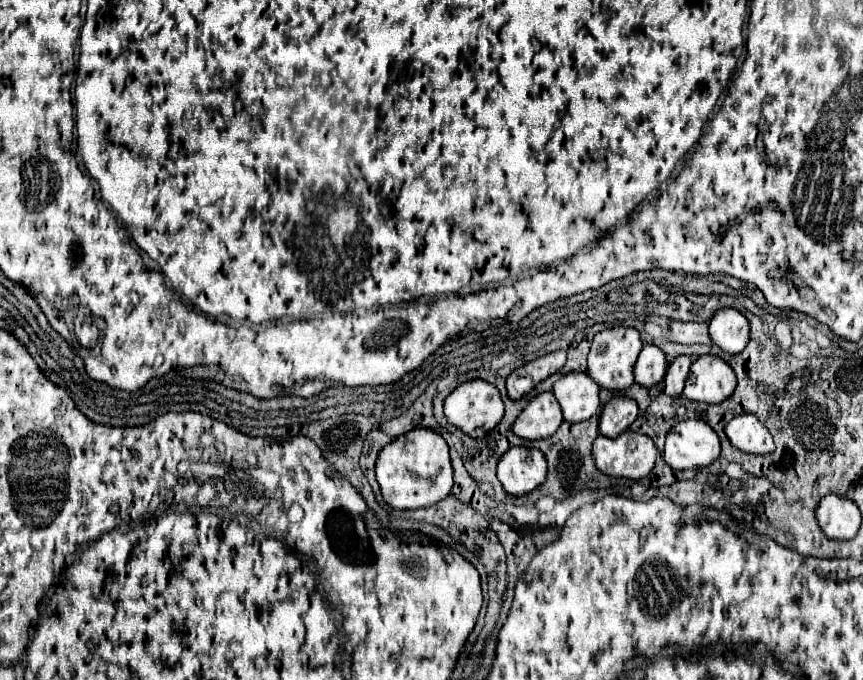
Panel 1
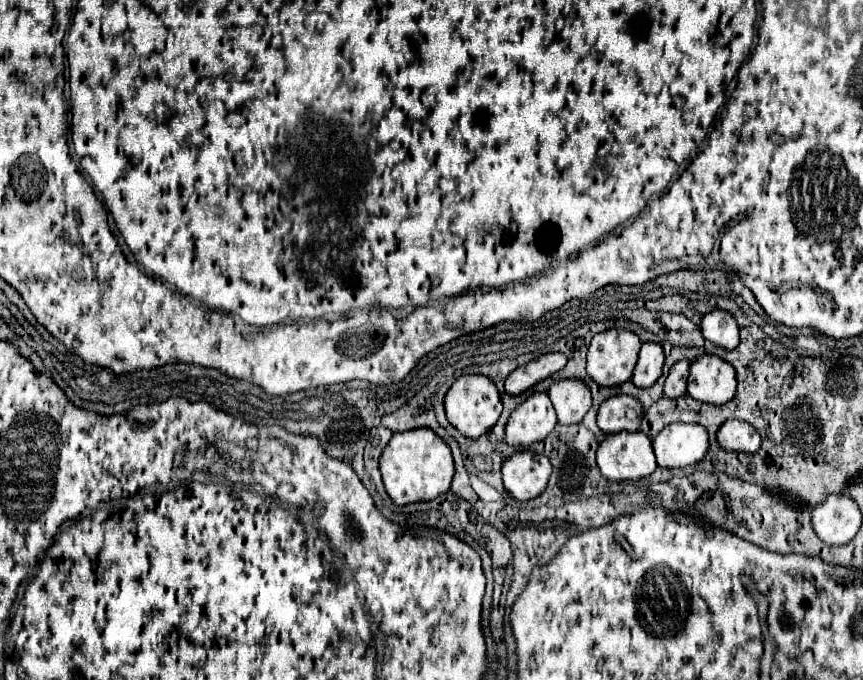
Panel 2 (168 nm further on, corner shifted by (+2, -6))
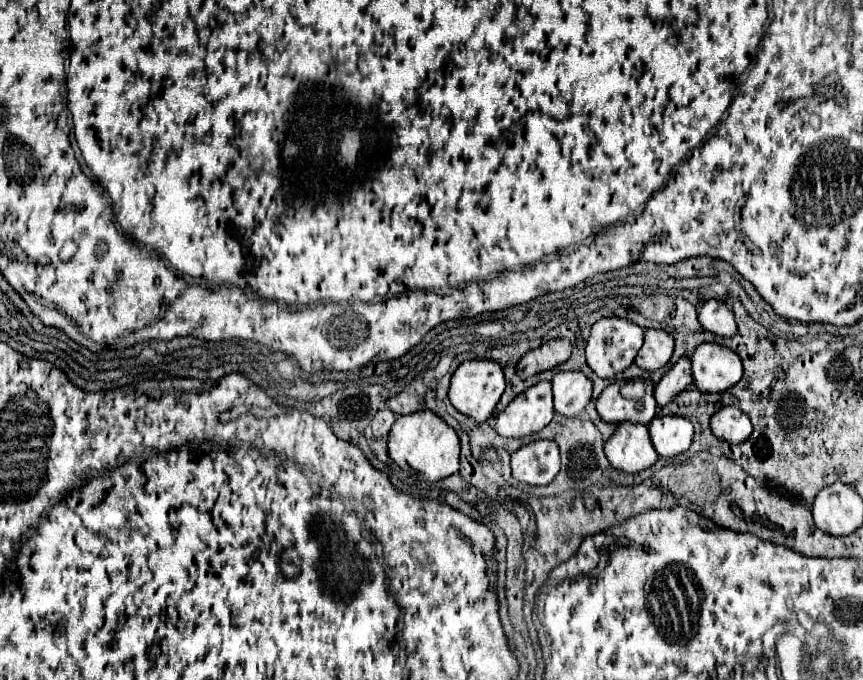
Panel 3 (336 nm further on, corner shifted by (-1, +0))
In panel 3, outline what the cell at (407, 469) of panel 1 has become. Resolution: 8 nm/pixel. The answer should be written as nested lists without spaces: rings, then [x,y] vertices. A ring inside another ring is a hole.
[[[422,410],[416,414],[400,416],[388,438],[388,452],[390,458],[402,468],[402,470],[416,470],[424,482],[438,482],[454,472],[458,472],[458,458],[460,458],[460,444],[458,434],[454,428],[450,428],[438,414],[430,410]]]

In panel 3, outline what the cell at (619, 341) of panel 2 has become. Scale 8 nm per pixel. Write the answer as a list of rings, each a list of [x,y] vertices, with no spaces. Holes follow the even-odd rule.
[[[610,316],[610,318],[600,318],[590,332],[588,338],[588,346],[586,346],[586,360],[588,366],[592,368],[594,374],[598,374],[600,378],[612,378],[618,372],[624,372],[636,358],[640,346],[644,340],[644,330],[626,320],[626,318],[618,318],[618,316]]]

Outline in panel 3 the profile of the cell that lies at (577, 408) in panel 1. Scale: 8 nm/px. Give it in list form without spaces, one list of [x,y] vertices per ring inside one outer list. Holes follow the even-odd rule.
[[[558,372],[552,378],[554,410],[562,416],[578,416],[592,396],[592,380],[582,372]]]

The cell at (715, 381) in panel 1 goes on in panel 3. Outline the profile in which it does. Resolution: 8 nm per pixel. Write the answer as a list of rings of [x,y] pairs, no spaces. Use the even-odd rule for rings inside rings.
[[[704,342],[696,346],[690,360],[694,386],[700,392],[724,392],[742,378],[740,356],[726,346]]]

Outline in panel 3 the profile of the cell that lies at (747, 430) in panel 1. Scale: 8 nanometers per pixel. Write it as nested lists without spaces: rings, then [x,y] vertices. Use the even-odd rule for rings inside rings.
[[[738,406],[720,408],[710,418],[710,428],[716,438],[726,440],[730,444],[740,444],[752,434],[752,422]]]

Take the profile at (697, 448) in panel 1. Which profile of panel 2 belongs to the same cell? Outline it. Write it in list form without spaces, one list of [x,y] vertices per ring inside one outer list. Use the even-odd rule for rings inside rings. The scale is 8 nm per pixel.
[[[669,424],[653,440],[661,468],[685,468],[701,462],[709,450],[709,434],[701,424]]]

